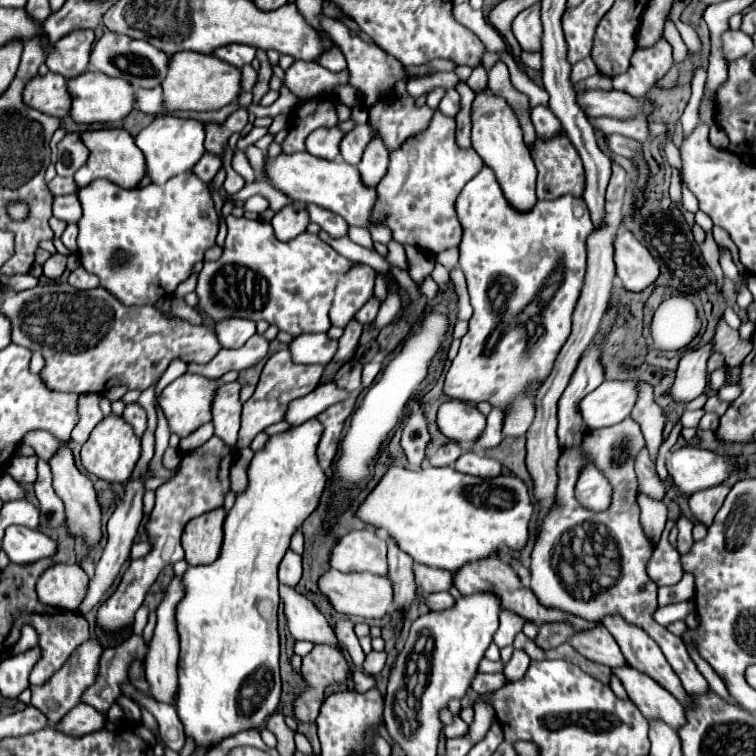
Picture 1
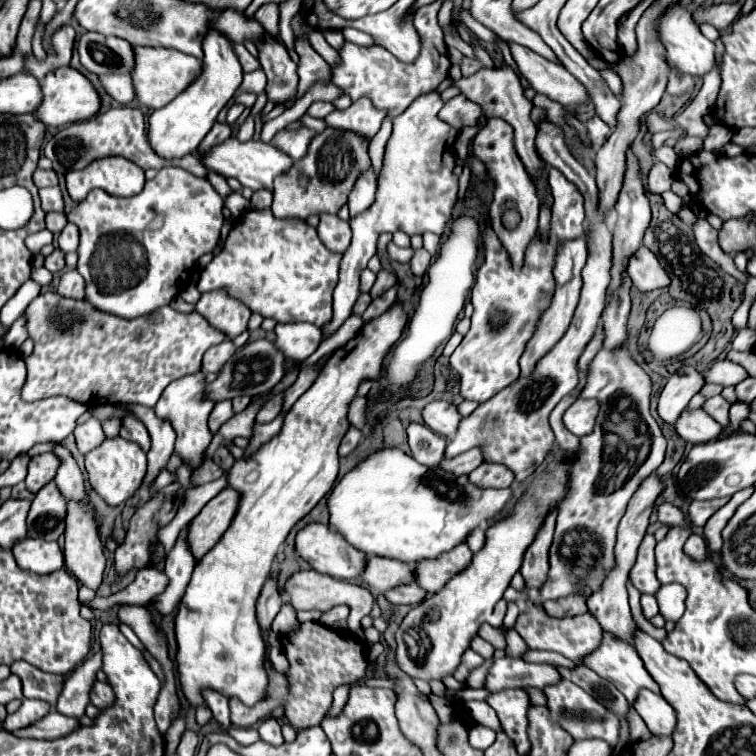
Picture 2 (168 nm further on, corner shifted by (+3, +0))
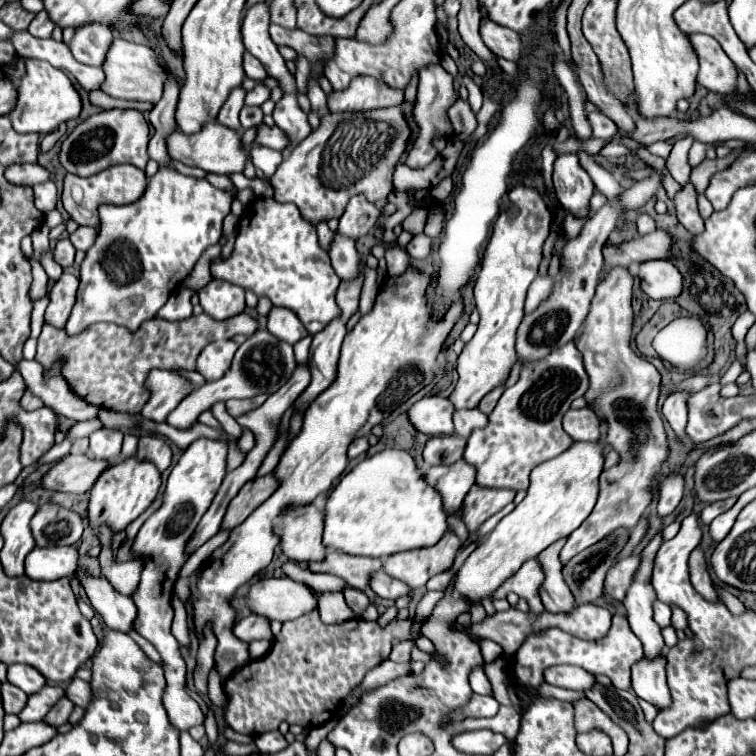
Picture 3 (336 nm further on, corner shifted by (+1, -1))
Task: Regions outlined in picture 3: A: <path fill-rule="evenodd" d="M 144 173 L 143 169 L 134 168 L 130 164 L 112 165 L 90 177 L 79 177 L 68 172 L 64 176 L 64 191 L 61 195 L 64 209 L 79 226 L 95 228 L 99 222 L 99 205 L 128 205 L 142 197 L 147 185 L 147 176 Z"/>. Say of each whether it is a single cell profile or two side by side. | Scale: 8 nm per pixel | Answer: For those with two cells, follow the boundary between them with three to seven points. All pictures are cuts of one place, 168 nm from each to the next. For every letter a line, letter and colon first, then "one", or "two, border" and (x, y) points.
A: one

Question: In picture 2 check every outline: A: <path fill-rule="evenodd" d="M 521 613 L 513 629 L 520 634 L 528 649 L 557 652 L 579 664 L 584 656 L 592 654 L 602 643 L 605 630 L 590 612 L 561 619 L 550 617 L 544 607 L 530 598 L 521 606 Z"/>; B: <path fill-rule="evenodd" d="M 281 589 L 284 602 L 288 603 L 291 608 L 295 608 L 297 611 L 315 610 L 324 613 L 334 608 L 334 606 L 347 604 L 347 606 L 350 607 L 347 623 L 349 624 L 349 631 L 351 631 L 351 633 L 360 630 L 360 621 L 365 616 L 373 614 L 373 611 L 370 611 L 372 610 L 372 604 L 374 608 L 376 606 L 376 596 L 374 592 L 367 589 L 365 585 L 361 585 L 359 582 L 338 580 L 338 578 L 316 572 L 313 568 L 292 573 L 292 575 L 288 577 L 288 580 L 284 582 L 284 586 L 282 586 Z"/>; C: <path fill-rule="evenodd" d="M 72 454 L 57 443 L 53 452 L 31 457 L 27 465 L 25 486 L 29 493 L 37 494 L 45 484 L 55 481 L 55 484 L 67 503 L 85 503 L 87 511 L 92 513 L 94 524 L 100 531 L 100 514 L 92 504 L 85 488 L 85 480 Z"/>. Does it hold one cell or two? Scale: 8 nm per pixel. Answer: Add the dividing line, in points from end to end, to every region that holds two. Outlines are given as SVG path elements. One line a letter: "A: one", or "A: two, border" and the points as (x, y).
A: one
B: one
C: two, border (52, 452), (62, 462), (56, 470), (55, 480)

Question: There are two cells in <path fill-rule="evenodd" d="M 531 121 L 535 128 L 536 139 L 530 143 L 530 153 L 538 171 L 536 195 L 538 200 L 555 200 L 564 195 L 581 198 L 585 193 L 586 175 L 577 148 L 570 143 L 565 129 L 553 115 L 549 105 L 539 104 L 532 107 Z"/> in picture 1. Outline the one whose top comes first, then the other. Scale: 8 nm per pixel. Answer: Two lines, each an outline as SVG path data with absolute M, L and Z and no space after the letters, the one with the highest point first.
M539 104L532 107L531 121L535 128L536 139L550 139L557 135L557 131L562 128L549 105Z
M562 127L557 135L550 139L534 139L530 143L530 153L538 171L536 195L538 200L555 200L564 195L581 198L585 193L586 175L581 156L577 148L570 143L565 129Z

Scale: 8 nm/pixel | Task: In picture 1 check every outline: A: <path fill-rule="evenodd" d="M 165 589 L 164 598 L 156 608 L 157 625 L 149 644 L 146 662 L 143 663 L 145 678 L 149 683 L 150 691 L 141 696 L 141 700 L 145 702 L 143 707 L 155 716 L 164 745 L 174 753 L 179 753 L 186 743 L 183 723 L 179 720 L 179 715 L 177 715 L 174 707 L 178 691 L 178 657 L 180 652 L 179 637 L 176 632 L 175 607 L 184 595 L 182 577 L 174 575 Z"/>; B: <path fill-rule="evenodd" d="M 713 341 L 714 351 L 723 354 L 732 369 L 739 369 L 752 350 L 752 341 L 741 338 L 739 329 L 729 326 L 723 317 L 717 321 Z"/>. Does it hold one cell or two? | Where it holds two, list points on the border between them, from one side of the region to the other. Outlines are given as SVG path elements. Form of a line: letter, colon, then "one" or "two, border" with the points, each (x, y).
A: two, border (147, 694), (162, 703), (171, 703), (173, 705)
B: one

